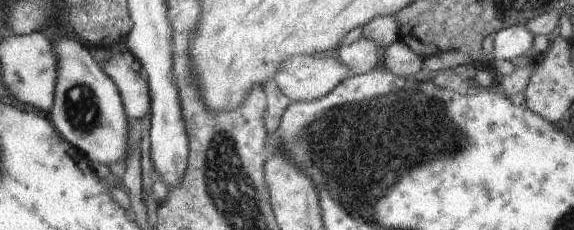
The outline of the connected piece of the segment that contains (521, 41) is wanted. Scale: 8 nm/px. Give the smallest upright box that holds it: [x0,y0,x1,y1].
[490,25,533,60]

